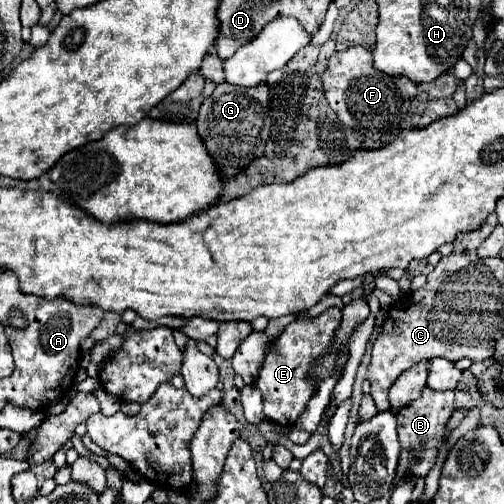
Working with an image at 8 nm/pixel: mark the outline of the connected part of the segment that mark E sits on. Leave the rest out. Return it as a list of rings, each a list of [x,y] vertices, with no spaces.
[[[330,307],[318,317],[306,317],[306,319],[292,321],[290,325],[286,325],[280,337],[272,341],[272,347],[266,353],[262,369],[258,371],[258,377],[254,381],[254,385],[262,393],[262,405],[264,405],[266,419],[282,427],[292,427],[296,423],[296,419],[306,409],[310,397],[316,391],[306,381],[308,367],[314,361],[314,355],[320,355],[320,351],[328,351],[328,345],[332,341],[336,327],[340,325],[340,319],[342,319],[342,311],[338,307]]]

